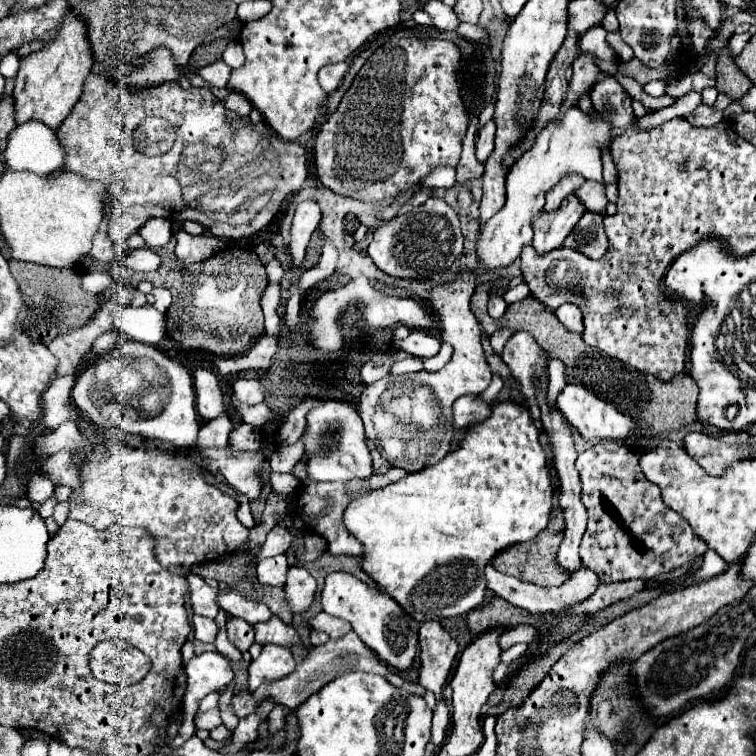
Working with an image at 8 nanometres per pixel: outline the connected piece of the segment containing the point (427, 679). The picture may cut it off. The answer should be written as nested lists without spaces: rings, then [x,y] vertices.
[[[438,621],[420,625],[420,685],[442,699],[442,687],[448,681],[452,663],[458,655],[458,643],[442,629]]]

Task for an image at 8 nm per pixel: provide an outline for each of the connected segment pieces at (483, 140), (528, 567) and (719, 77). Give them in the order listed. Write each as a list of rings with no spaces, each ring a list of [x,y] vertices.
[[[490,119],[490,121],[480,129],[478,141],[476,141],[476,155],[478,155],[478,159],[480,159],[482,163],[490,157],[490,153],[492,153],[492,149],[494,149],[494,135],[496,135],[496,123],[494,123],[494,119]]]
[[[554,505],[552,513],[550,513],[550,521],[548,527],[534,539],[526,541],[526,543],[516,543],[506,547],[504,551],[500,551],[494,559],[492,565],[494,569],[518,577],[522,581],[530,581],[534,585],[542,585],[542,587],[550,587],[550,585],[560,585],[566,579],[566,571],[558,569],[558,565],[554,565],[554,551],[558,549],[562,541],[562,527],[560,527],[560,509]]]
[[[724,49],[722,55],[718,55],[718,63],[716,63],[716,89],[720,93],[728,93],[732,99],[738,99],[750,87],[752,81],[738,69],[738,65],[730,55],[730,49]]]

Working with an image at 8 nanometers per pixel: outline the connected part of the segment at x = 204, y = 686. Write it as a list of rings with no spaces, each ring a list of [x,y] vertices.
[[[216,651],[192,657],[186,665],[186,675],[188,675],[188,683],[186,683],[186,693],[184,693],[183,720],[185,721],[177,736],[168,744],[170,749],[178,749],[195,734],[193,719],[198,703],[210,693],[224,691],[234,679],[230,661]]]

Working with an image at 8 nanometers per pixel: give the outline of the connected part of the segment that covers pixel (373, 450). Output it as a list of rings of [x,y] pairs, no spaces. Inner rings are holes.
[[[364,437],[364,441],[366,441],[366,447],[368,447],[368,451],[370,451],[372,459],[374,459],[374,473],[372,473],[372,477],[374,477],[374,475],[386,475],[386,473],[392,469],[392,465],[390,465],[386,459],[382,459],[376,443],[374,443],[370,437]]]

